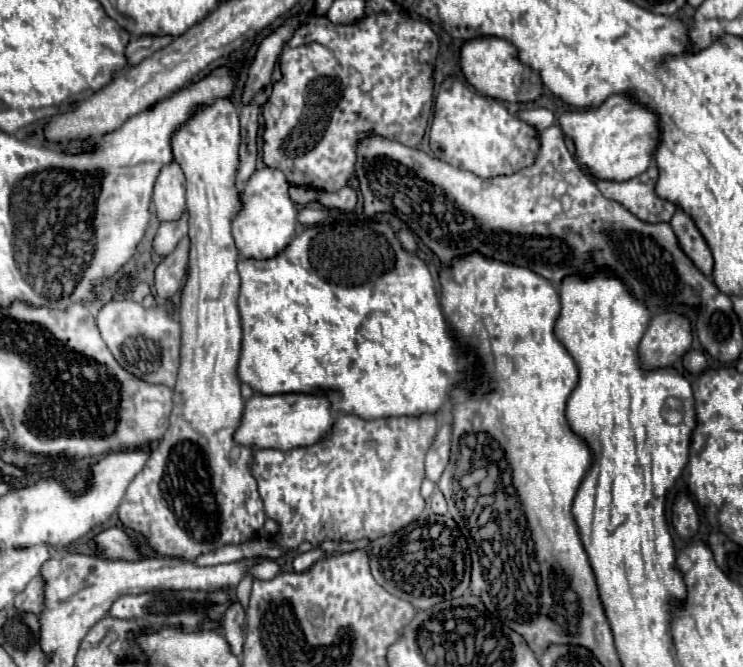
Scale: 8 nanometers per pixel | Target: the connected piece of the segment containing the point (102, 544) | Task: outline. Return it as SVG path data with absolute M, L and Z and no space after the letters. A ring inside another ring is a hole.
M123 528L103 530L97 534L95 542L105 558L117 558L117 560L139 560L141 558L137 552L133 534Z

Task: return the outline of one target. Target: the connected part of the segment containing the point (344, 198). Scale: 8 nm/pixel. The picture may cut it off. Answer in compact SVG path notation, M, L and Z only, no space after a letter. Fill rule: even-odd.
M345 186L345 188L341 188L339 192L333 192L333 194L321 192L321 194L317 196L317 202L319 202L321 206L329 208L329 210L351 212L351 210L355 210L355 206L357 206L357 192L355 192L355 188Z

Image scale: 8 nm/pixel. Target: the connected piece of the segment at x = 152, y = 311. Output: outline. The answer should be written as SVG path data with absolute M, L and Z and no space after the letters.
M111 300L97 314L97 328L113 358L133 376L149 382L175 388L181 352L181 326L159 306L145 310L133 300Z

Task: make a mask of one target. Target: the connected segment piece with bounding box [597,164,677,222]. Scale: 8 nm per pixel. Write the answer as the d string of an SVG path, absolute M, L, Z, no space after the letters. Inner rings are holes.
M649 166L643 174L625 182L597 182L601 194L619 202L643 222L669 222L677 206L655 196L657 168Z

